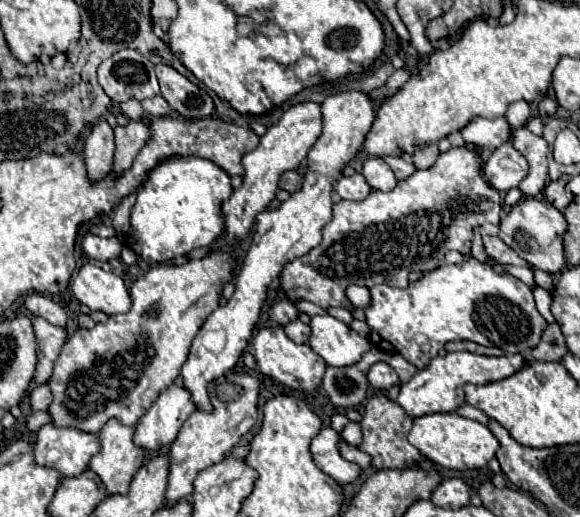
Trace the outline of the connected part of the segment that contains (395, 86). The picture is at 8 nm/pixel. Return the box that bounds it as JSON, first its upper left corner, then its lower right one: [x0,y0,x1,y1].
[370,69,412,99]

